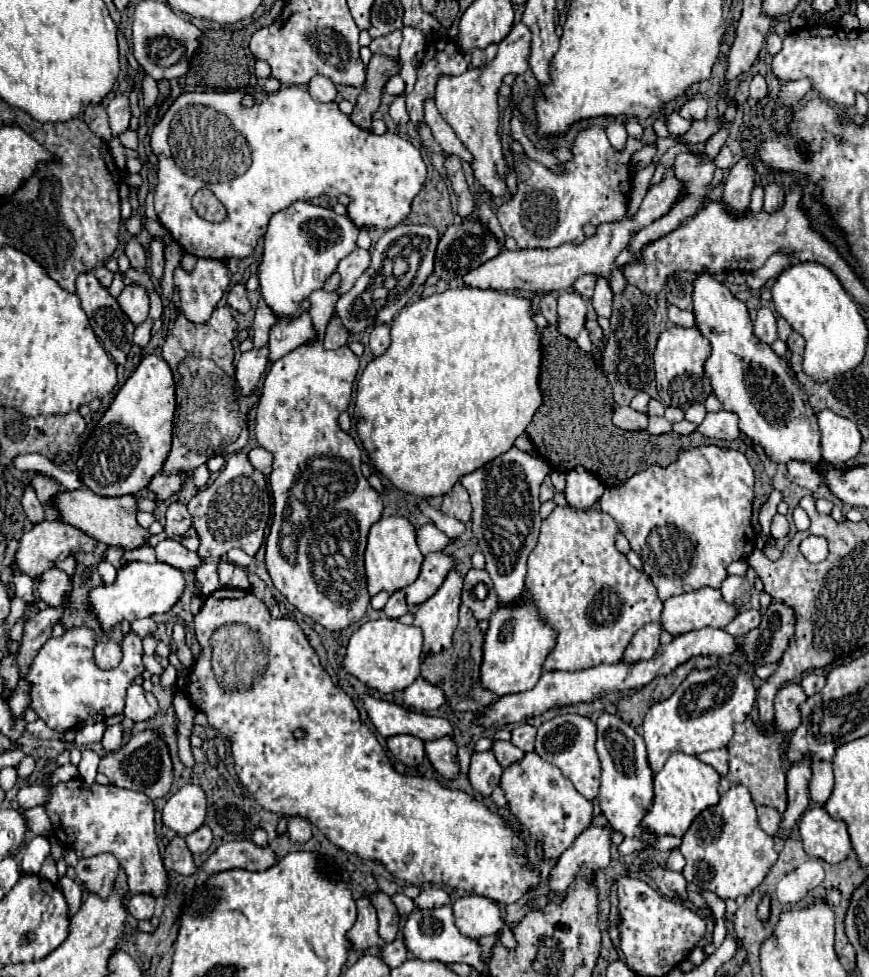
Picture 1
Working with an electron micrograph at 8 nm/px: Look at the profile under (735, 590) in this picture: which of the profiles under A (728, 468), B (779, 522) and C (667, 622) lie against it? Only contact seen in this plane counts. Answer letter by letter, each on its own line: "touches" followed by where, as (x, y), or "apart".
A: touches (723, 581)
B: apart
C: touches (725, 601)

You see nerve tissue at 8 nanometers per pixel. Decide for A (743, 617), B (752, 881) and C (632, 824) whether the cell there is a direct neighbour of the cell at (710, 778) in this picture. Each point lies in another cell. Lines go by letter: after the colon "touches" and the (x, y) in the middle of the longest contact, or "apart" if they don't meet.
A: apart
B: touches (699, 814)
C: touches (650, 808)

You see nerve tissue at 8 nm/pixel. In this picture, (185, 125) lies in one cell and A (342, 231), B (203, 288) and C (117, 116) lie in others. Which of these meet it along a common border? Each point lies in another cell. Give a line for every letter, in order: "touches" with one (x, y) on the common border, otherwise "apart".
A: touches (282, 210)
B: touches (210, 258)
C: apart

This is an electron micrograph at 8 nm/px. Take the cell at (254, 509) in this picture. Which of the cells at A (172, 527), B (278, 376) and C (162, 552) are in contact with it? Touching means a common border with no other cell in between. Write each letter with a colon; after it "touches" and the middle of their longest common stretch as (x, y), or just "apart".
A: touches (189, 514)
B: touches (269, 492)
C: touches (200, 561)

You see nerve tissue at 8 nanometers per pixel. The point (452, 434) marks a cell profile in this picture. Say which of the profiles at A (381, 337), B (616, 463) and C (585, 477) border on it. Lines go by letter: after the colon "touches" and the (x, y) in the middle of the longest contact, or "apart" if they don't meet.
A: touches (389, 343)
B: touches (538, 378)
C: apart

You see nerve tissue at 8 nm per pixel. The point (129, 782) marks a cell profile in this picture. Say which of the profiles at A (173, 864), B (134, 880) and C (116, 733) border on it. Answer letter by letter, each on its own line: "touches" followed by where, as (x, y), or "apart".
A: apart
B: touches (132, 790)
C: touches (114, 750)

